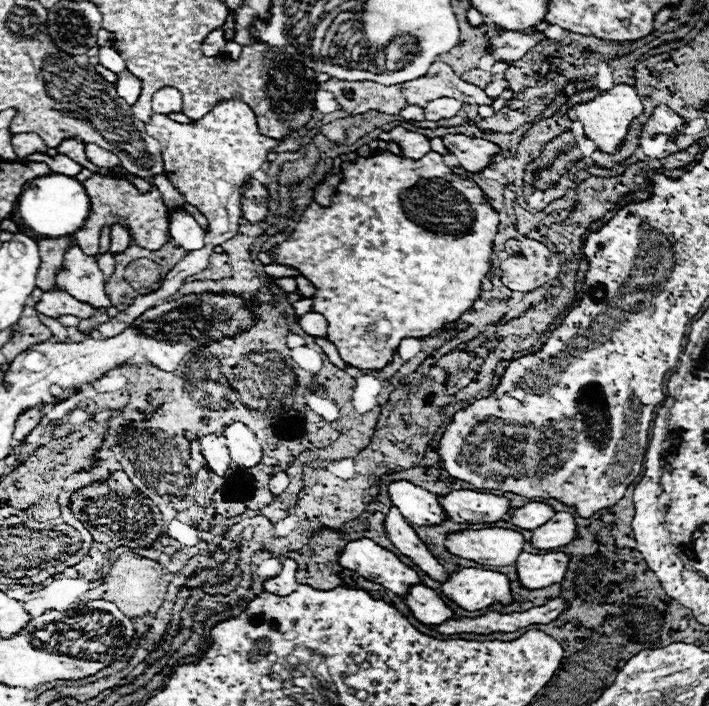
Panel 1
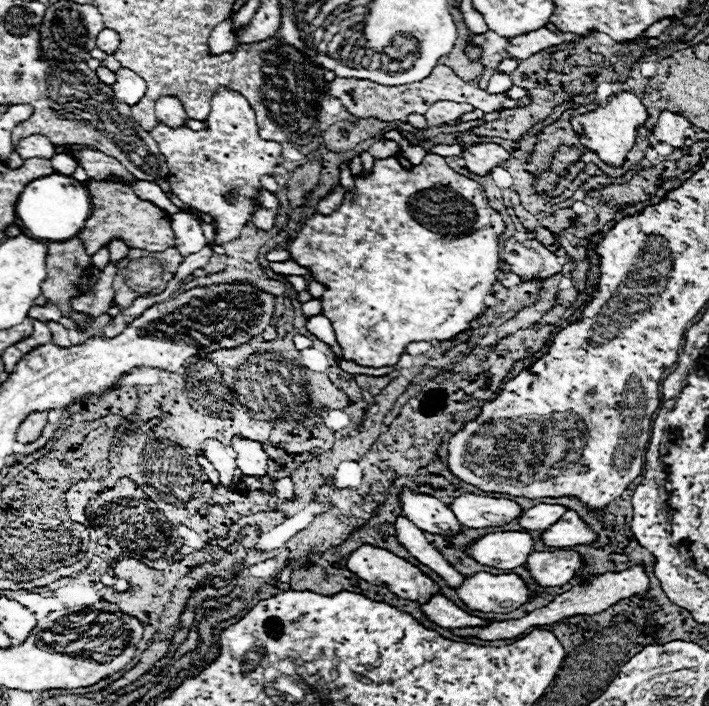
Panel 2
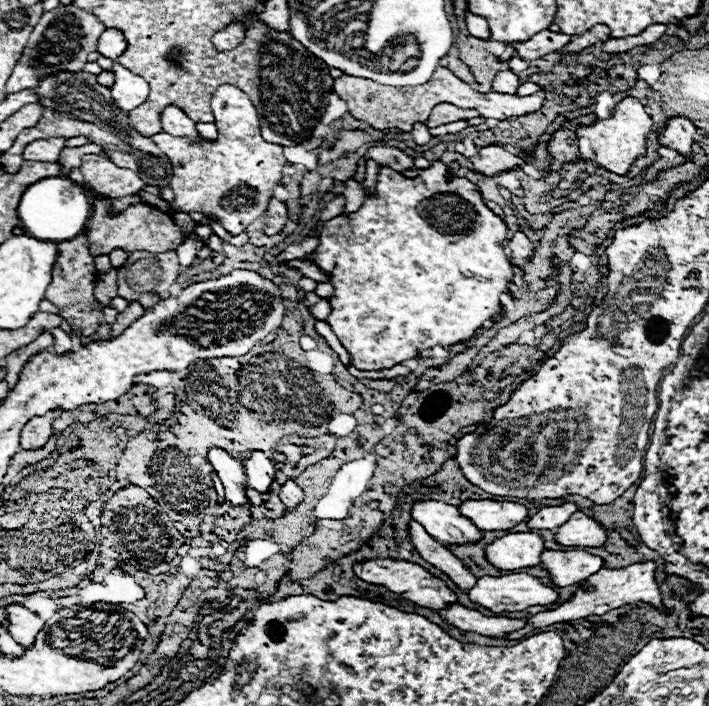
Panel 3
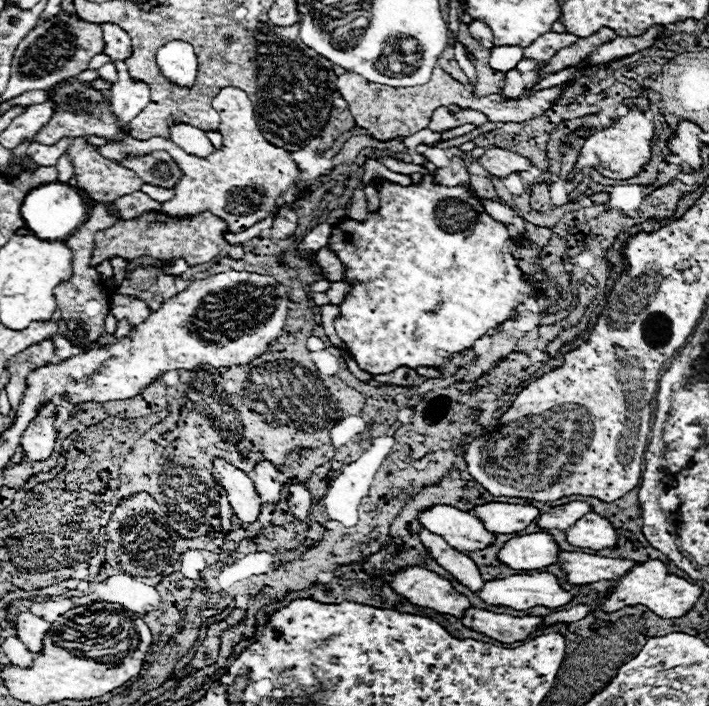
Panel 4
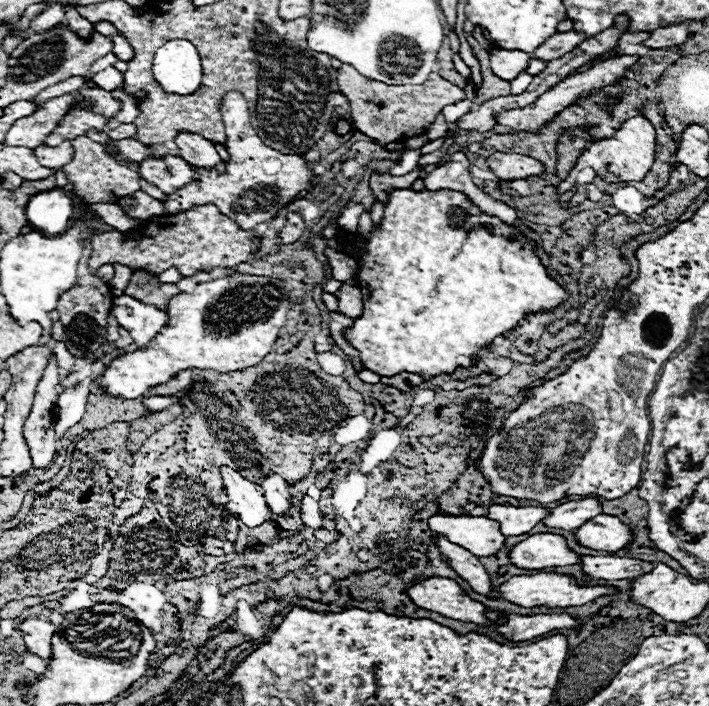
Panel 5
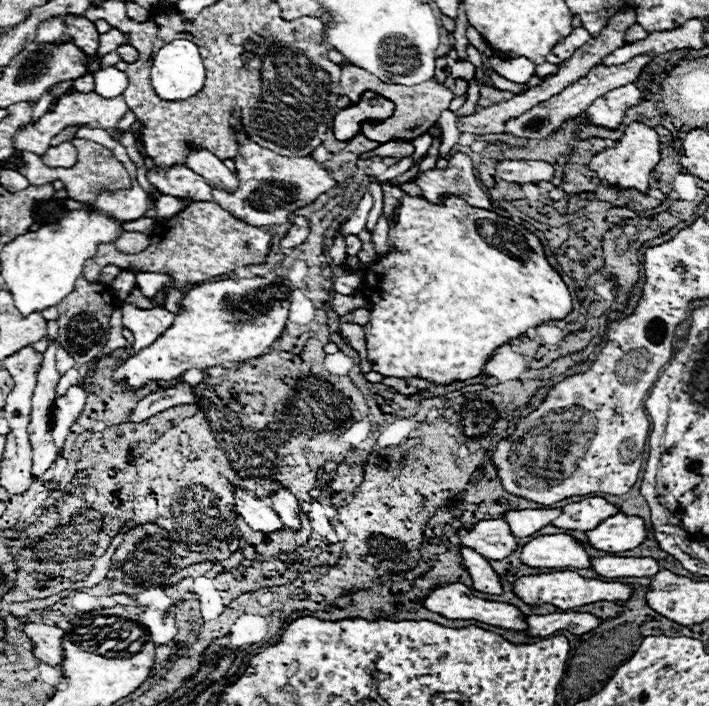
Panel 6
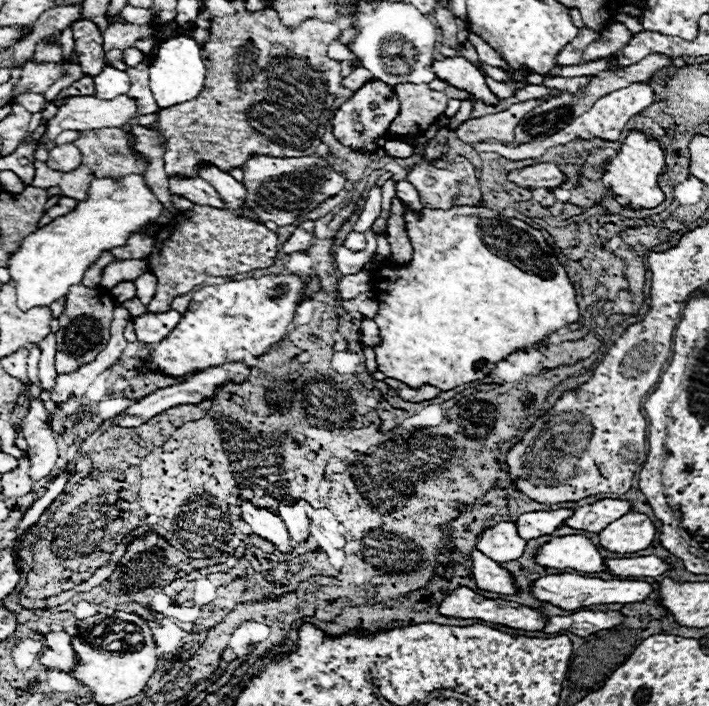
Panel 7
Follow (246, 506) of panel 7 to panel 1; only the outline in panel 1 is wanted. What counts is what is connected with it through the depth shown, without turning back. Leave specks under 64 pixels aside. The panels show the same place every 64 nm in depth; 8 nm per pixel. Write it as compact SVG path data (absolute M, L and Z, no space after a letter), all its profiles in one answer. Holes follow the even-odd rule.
M202 436L200 446L202 446L202 454L204 454L206 462L210 464L210 468L218 476L226 476L226 470L230 468L232 458L228 454L224 438L220 438L220 436Z

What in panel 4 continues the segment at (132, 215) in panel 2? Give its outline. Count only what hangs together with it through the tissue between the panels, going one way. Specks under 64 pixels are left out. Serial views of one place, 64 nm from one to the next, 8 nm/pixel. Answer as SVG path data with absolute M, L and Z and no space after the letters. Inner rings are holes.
M210 210L194 214L190 218L174 218L160 212L146 212L140 218L116 222L114 226L106 228L104 232L96 232L94 236L94 252L92 252L92 266L98 266L102 260L124 258L128 262L148 256L152 260L178 260L184 258L188 266L206 264L214 258L230 256L232 260L240 260L244 256L244 246L232 246L224 240L224 232L230 232L226 222L212 214Z

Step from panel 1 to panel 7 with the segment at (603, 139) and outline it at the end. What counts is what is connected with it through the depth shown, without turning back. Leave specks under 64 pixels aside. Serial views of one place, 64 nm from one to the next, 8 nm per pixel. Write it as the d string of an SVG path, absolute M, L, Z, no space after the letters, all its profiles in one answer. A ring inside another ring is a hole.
M632 132L622 144L622 150L610 160L606 170L608 172L602 176L602 182L606 188L610 188L614 194L620 196L616 200L622 206L640 210L640 208L656 208L658 204L662 204L664 192L658 184L658 176L666 170L666 160L658 142L648 142L642 134Z

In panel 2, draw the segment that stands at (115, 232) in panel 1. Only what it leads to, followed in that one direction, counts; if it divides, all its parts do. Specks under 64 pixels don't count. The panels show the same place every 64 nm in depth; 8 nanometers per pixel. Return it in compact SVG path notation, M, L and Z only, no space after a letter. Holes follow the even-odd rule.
M114 240L114 242L108 246L108 252L110 252L110 260L112 260L112 262L120 262L122 258L126 258L128 246L126 246L122 240Z

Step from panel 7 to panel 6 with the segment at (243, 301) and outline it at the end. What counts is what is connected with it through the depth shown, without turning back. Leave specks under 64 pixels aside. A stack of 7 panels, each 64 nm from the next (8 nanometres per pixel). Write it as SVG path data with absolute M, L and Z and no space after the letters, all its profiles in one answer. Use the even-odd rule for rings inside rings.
M230 278L230 280L214 280L206 282L200 286L194 286L192 290L186 292L186 298L180 304L180 312L176 312L174 324L162 334L154 344L148 348L140 350L136 356L126 360L120 368L114 370L114 380L124 382L130 388L140 388L150 380L174 380L182 376L190 368L206 370L214 366L226 366L226 364L236 364L236 362L248 362L252 358L264 356L272 342L282 334L288 322L288 312L290 312L290 292L294 284L286 278Z

